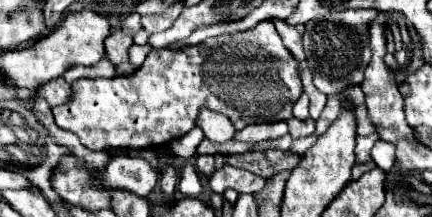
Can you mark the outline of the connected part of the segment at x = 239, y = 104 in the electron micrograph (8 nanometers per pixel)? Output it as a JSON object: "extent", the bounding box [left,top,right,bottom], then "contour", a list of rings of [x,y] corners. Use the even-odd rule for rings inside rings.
{"extent":[52,21,302,151],"contour":[[[262,21],[254,29],[242,33],[212,37],[200,45],[186,47],[180,51],[152,49],[144,65],[132,75],[116,75],[110,79],[78,79],[76,83],[72,83],[72,89],[74,99],[62,107],[54,107],[52,113],[60,129],[76,133],[84,147],[92,151],[106,151],[110,147],[156,149],[170,143],[172,139],[186,135],[194,125],[198,125],[210,141],[224,143],[234,137],[234,127],[244,129],[250,119],[258,123],[290,119],[292,107],[302,95],[302,83],[298,77],[296,61],[290,51],[284,49],[282,39],[276,33],[272,21]]]}

